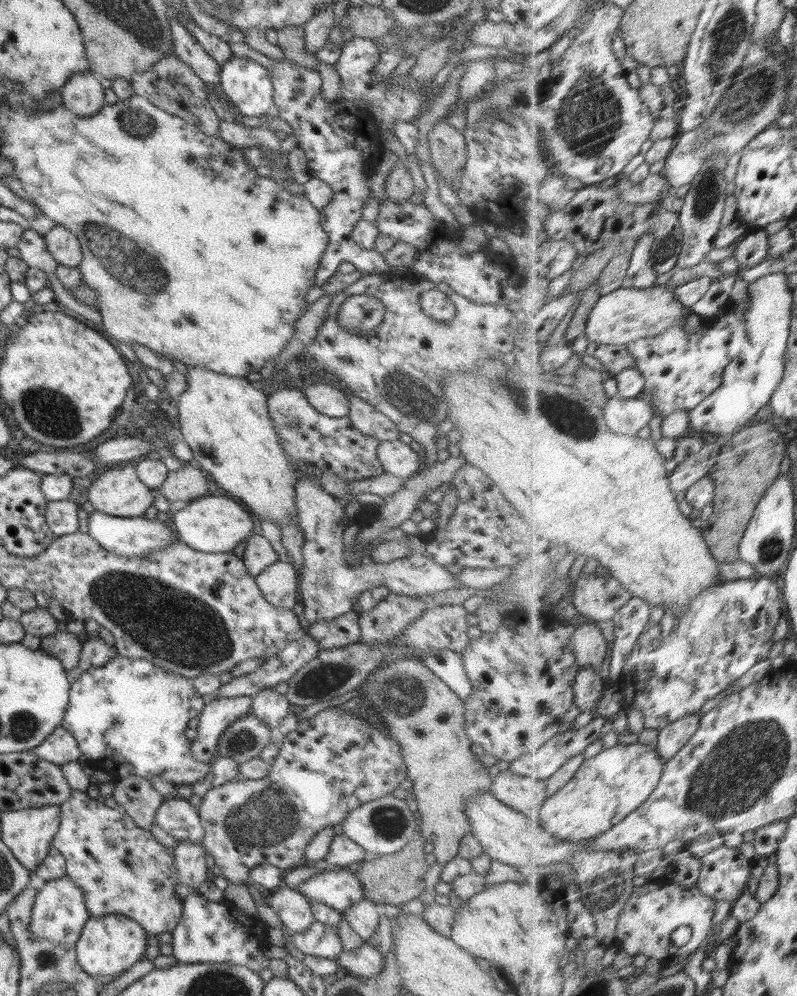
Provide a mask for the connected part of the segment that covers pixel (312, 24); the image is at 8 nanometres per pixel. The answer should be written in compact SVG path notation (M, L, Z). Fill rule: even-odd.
M332 7L318 9L314 16L303 24L305 48L310 54L315 56L318 49L329 41L329 32L336 27L335 24Z

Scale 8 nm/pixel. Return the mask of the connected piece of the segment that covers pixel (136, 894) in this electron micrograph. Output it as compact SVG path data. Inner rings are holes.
M72 789L70 798L59 807L61 821L51 846L65 858L66 875L84 893L89 916L125 914L138 922L148 935L174 930L182 916L183 899L177 893L181 882L174 866L173 850L158 842L150 831L139 827L126 814L123 806L110 808L101 799L93 799L86 792Z

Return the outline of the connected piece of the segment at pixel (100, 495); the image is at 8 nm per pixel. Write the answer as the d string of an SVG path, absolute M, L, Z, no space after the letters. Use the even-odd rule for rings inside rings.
M130 464L105 471L99 478L88 483L86 492L96 511L116 517L142 517L154 502L153 491L138 478L134 465Z

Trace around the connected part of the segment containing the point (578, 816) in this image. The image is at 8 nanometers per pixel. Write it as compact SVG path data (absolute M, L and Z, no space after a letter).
M617 744L615 747L605 749L600 754L589 758L580 767L578 774L558 794L549 797L540 811L540 815L537 810L532 810L527 818L531 818L533 823L537 823L540 818L546 830L565 841L578 842L599 837L624 821L653 796L662 782L662 777L665 776L666 763L658 748L652 748L650 744Z

